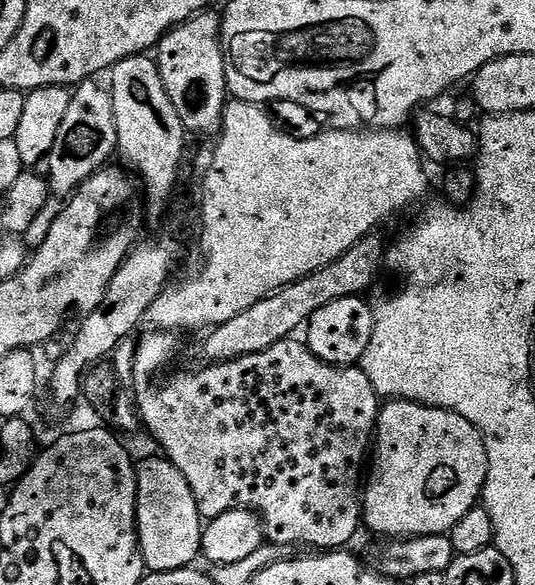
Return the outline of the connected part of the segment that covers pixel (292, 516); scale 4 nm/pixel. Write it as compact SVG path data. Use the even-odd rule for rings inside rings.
M156 329L146 330L146 335L142 337L141 340L136 340L135 343L135 352L133 354L133 374L131 376L131 382L133 382L132 390L135 392L135 406L139 412L140 422L145 423L145 427L150 431L151 434L157 438L157 443L162 447L164 458L169 459L173 462L174 465L179 469L179 473L183 473L183 477L187 477L187 485L191 485L191 493L195 497L195 501L197 502L197 508L199 509L199 513L201 514L202 520L208 521L210 519L214 519L215 517L219 517L223 513L227 513L228 511L255 511L258 515L261 516L266 528L271 532L271 539L273 539L277 543L282 543L283 546L289 547L292 543L306 543L309 546L309 549L345 549L350 545L349 542L352 541L353 538L357 535L357 530L362 530L363 527L363 471L361 475L361 466L366 466L367 456L371 451L371 440L374 438L375 432L377 430L377 417L379 414L379 396L377 390L371 385L371 381L365 376L365 372L361 370L360 366L333 366L329 363L325 363L319 357L315 355L309 348L306 346L304 342L297 337L290 337L288 339L284 339L283 341L279 341L275 345L271 345L271 349L267 349L266 351L260 351L259 353L251 353L247 357L239 357L238 359L232 359L231 361L227 361L226 363L215 363L212 365L202 366L200 369L202 371L189 371L186 375L173 375L170 377L166 383L153 383L153 378L156 377L160 371L165 371L169 366L173 363L173 358L177 355L177 335L167 332L167 331L159 331Z

